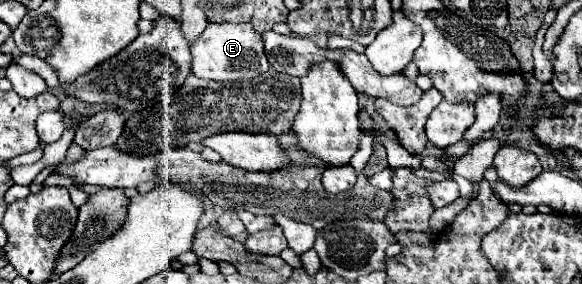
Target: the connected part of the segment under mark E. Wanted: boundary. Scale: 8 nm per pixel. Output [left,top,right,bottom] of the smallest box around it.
[191,22,269,80]

